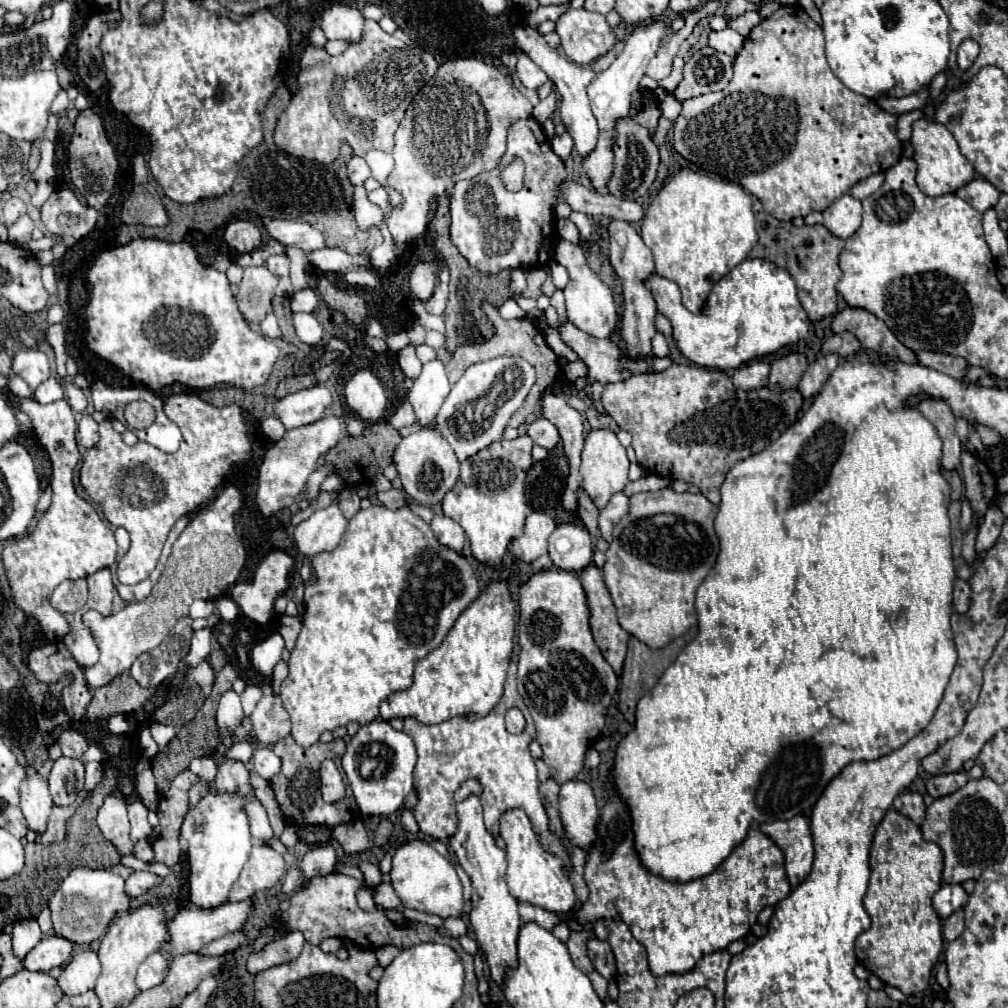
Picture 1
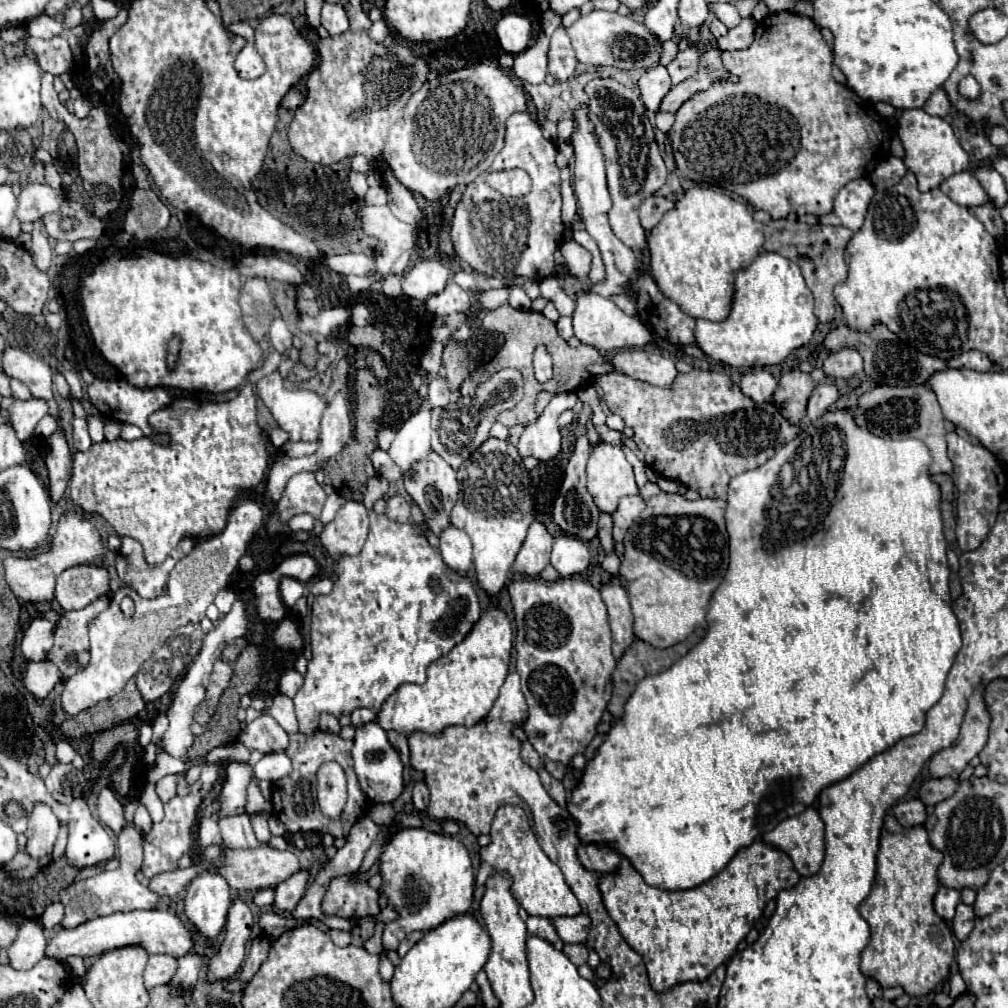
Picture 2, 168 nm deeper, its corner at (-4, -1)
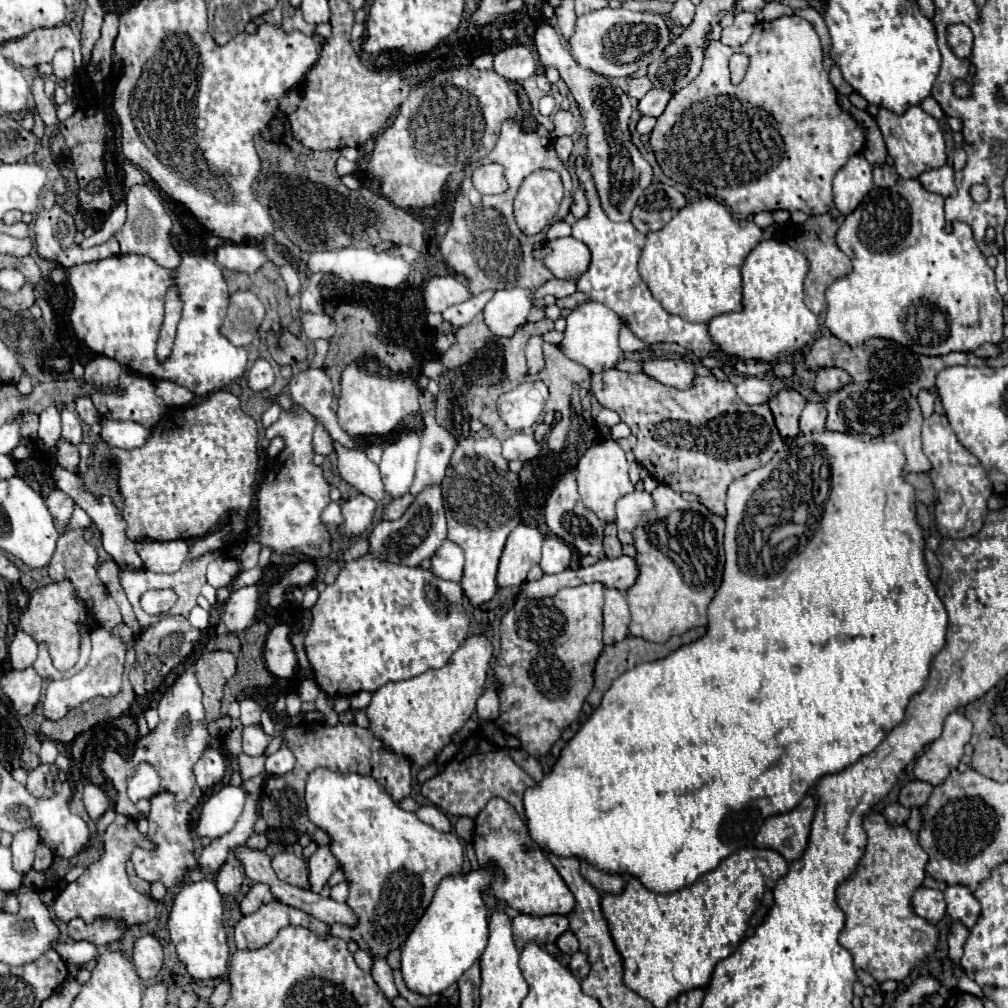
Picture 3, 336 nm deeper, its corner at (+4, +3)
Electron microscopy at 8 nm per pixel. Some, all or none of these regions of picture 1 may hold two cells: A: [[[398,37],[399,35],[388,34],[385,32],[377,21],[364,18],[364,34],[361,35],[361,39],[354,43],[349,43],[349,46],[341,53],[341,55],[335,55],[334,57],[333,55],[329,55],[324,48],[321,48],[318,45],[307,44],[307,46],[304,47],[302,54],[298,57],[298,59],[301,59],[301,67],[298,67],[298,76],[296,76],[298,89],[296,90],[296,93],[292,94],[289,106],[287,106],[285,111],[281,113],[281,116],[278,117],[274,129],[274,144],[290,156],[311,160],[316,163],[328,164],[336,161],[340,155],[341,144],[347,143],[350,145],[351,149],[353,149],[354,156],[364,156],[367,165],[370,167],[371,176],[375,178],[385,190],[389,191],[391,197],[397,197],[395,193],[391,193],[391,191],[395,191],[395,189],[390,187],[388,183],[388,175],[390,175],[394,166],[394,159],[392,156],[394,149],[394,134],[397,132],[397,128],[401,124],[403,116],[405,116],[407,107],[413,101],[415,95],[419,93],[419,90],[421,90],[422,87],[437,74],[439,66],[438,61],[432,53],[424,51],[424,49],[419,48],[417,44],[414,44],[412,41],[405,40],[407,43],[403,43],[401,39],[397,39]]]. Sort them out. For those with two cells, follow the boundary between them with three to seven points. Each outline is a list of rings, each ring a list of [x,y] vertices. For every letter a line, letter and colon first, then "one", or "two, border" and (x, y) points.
A: two, border (391, 154), (372, 148), (363, 155)

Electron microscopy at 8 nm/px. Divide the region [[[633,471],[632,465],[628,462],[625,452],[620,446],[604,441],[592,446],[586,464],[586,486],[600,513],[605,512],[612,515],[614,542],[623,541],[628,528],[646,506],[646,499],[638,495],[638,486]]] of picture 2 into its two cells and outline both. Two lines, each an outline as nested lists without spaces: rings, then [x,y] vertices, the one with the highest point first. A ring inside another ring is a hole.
[[[604,441],[592,446],[586,464],[586,486],[600,513],[605,512],[612,515],[617,510],[619,499],[622,496],[638,495],[638,486],[633,471],[632,465],[628,462],[625,452],[620,446]]]
[[[639,495],[622,496],[618,502],[618,508],[612,514],[612,537],[614,542],[622,542],[628,528],[633,521],[643,512],[646,499]]]

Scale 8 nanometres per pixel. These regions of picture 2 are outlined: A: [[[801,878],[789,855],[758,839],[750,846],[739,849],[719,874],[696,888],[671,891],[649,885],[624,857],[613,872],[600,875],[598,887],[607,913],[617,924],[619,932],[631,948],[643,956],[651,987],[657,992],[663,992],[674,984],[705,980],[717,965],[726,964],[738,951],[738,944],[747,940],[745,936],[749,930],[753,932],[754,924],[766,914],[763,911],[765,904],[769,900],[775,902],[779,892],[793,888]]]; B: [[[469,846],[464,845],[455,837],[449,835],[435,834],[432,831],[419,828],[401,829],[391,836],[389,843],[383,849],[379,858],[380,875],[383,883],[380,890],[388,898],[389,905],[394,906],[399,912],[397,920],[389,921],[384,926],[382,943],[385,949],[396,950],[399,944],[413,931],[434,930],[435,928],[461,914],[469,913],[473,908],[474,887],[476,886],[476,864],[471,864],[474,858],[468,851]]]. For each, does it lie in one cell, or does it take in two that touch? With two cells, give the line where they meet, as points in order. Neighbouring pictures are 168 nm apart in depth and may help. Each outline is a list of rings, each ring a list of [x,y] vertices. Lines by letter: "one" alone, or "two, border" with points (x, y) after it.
A: one
B: one

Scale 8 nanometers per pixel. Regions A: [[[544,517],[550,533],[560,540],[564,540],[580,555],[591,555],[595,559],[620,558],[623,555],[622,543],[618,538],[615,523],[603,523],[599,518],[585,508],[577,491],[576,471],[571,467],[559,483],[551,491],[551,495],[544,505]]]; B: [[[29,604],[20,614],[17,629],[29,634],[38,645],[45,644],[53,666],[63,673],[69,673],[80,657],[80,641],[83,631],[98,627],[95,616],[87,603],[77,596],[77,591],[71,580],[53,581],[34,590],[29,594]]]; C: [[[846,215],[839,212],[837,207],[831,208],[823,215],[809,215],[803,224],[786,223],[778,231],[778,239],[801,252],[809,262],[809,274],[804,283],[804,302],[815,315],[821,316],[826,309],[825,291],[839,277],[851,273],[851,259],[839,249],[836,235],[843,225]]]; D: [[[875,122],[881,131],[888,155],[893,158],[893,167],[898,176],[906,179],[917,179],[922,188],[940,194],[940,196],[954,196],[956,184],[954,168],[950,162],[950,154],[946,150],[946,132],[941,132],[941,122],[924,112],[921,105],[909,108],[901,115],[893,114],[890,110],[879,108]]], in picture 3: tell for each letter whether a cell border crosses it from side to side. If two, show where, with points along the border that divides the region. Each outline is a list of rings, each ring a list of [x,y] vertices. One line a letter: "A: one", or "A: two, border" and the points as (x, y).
A: two, border (604, 523), (602, 548), (606, 556)
B: one
C: one
D: two, border (948, 163), (946, 162), (939, 167), (927, 169), (915, 178)

